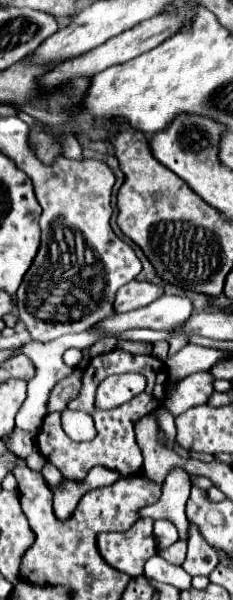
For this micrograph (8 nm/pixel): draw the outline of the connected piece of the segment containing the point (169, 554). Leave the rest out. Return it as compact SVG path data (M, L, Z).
M176 541L170 547L166 547L164 551L160 551L160 555L170 561L172 565L182 565L186 559L186 541Z

